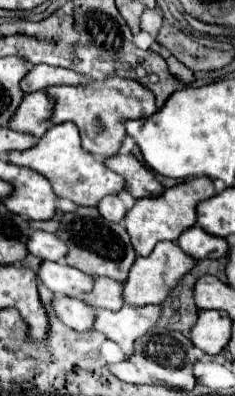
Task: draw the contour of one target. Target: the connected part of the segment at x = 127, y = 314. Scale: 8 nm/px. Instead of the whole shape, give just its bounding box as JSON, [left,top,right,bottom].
[94,305,160,355]

